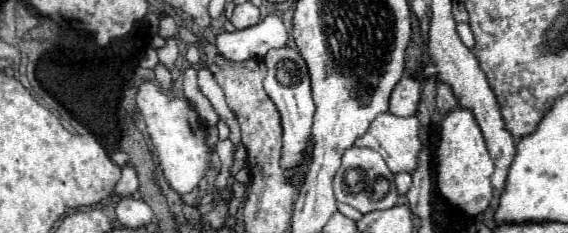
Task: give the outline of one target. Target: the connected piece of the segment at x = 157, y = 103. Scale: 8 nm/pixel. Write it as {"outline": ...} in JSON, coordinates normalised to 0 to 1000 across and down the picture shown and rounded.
{"outline":[[[250,356],[239,416],[243,468],[257,519],[257,554],[271,614],[271,665],[296,794],[313,828],[335,828],[370,717],[370,631],[359,614],[363,528],[345,494],[327,425],[296,416],[275,356]]]}

